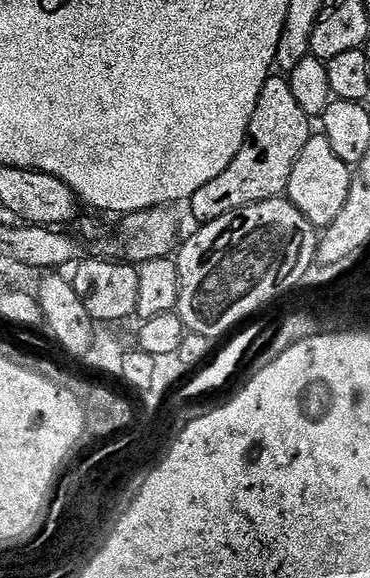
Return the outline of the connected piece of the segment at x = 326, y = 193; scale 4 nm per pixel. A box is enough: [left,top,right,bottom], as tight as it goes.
[287,134,350,230]

